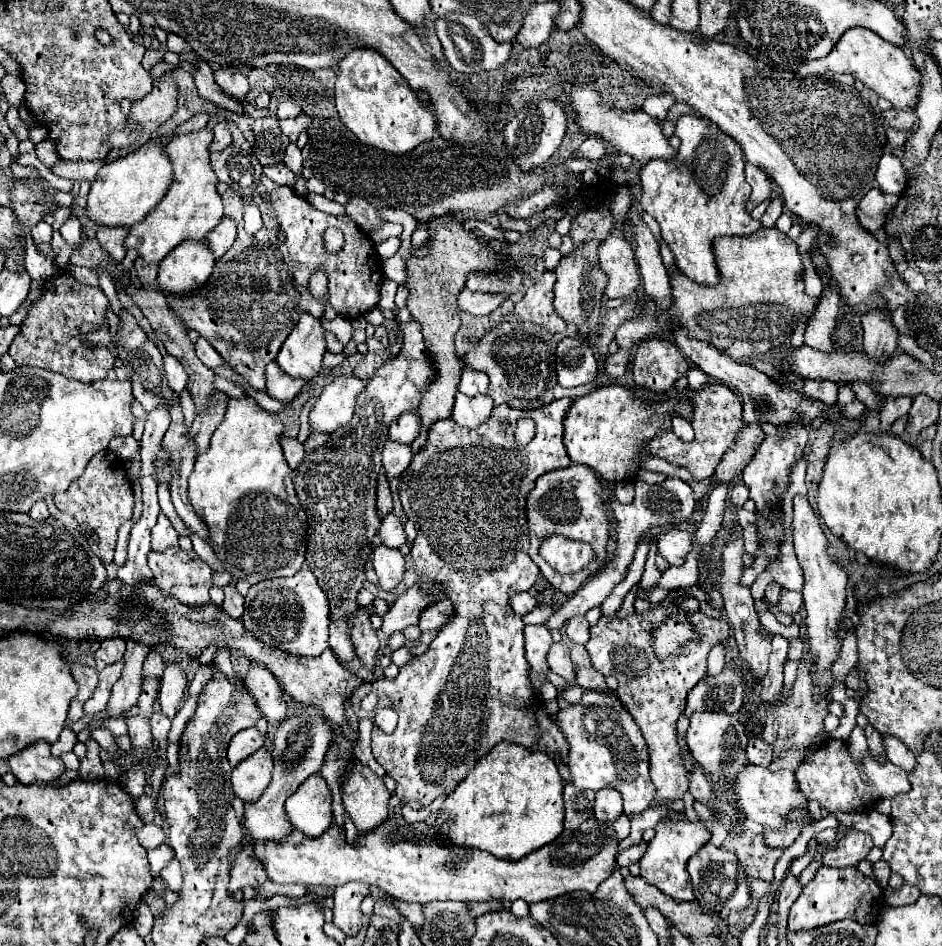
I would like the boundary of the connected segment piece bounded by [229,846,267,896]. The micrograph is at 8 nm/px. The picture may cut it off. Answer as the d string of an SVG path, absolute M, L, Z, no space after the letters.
M245 846L245 850L237 856L233 868L231 868L231 882L229 882L229 892L235 896L235 892L251 886L259 888L267 880L267 874L263 866L253 858L251 846Z

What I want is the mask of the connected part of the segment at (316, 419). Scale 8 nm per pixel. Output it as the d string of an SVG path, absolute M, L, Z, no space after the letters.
M339 374L327 384L311 408L309 422L321 432L335 432L341 424L349 422L355 408L355 398L365 388L365 382L353 374Z

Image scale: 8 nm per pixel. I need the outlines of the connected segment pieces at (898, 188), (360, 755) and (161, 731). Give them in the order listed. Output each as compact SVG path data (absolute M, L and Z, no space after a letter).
M891 152L883 154L881 160L879 160L879 166L877 166L875 180L877 180L877 184L879 184L879 188L883 192L901 194L905 190L905 186L907 186L901 160L895 154L891 154Z
M363 720L359 724L359 738L357 738L357 744L355 744L355 758L363 766L371 768L377 776L385 776L385 770L379 766L379 762L371 754L371 728L373 728L373 724L369 720Z
M155 712L151 716L151 732L153 732L153 738L157 742L157 748L161 748L161 750L167 748L169 730L171 730L171 720L167 716L163 716L161 712Z

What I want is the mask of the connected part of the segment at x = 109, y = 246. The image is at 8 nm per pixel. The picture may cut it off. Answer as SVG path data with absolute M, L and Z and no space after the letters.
M99 226L97 230L97 240L99 244L109 252L111 260L121 262L125 258L125 248L123 248L123 240L127 236L129 228L107 228L107 226Z

